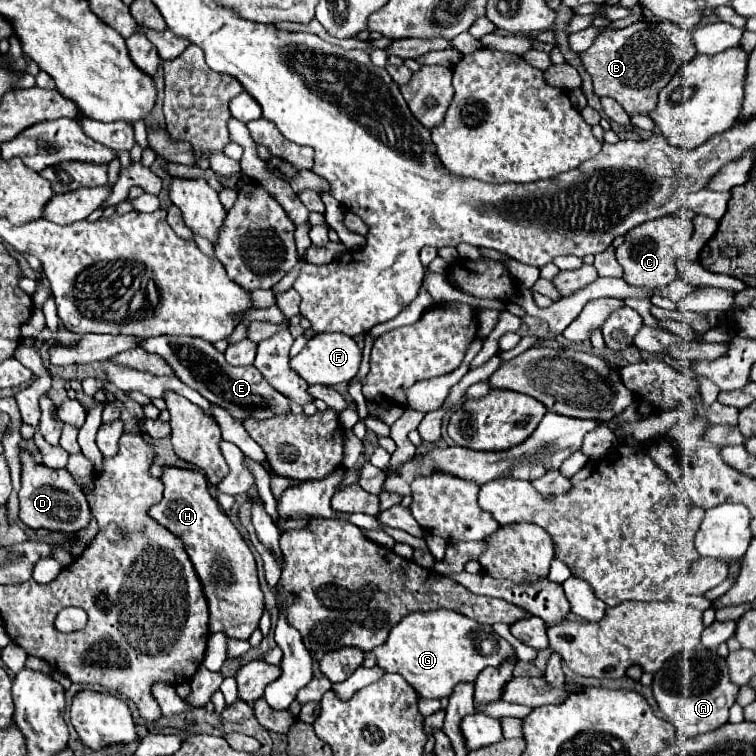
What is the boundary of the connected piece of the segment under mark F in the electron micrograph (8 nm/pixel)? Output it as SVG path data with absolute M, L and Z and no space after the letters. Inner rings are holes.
M333 332L333 334L317 334L311 338L305 348L291 358L291 370L295 370L305 382L309 384L323 384L323 386L335 386L341 382L349 382L361 364L361 350L355 344L353 338Z

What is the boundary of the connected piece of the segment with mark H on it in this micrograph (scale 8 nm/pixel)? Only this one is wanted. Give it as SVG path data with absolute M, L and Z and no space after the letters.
M163 468L165 496L159 504L151 506L149 516L181 538L187 556L191 558L199 582L203 582L203 594L207 594L207 608L211 614L211 634L223 632L235 640L247 640L259 626L263 614L263 592L259 590L255 560L217 500L209 494L207 478L201 472Z

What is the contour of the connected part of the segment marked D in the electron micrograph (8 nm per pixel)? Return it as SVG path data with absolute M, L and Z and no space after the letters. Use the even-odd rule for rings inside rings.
M21 452L21 490L19 490L19 518L25 526L63 534L75 534L85 530L91 522L91 510L87 508L87 498L67 470L53 470L37 464L29 452Z

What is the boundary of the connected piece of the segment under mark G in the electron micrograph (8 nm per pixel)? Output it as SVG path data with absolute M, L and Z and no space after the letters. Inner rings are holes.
M453 610L413 612L391 628L383 646L373 650L377 664L385 672L401 674L421 698L449 698L451 690L459 682L475 682L481 670L487 666L499 666L503 662L517 664L515 648L493 632L491 626L479 624Z

